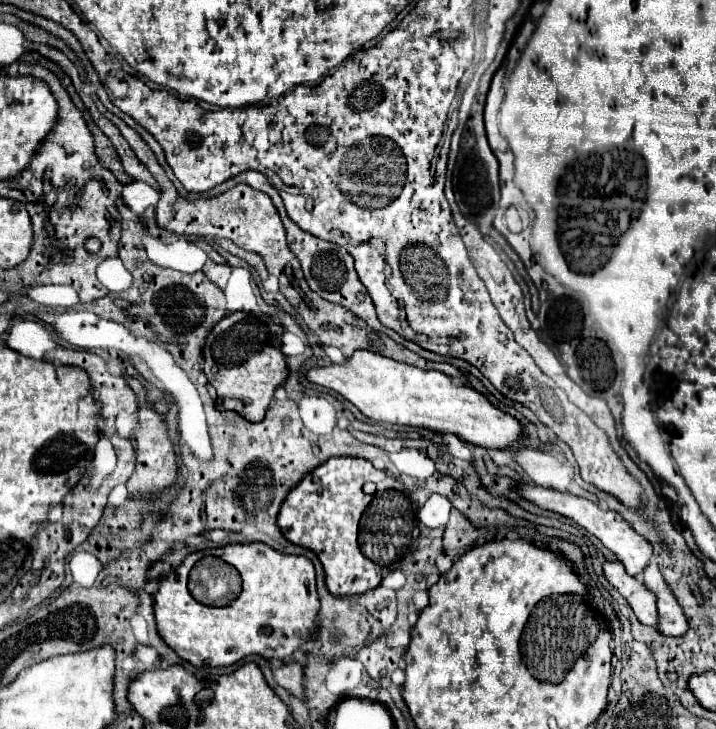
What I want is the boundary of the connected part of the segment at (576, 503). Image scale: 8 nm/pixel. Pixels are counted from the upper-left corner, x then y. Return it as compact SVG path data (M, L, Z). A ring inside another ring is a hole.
M527 481L519 483L517 489L527 501L531 501L531 503L547 509L547 511L555 511L559 515L565 515L565 517L573 519L575 523L579 523L583 529L587 529L591 535L595 535L609 551L613 551L617 555L617 559L625 565L625 571L629 575L633 575L633 577L641 575L643 569L649 565L649 561L653 557L653 547L619 513L603 511L599 505L591 503L589 499L581 499L581 497L571 495L571 493L561 493L561 491L555 491L555 489L539 487L539 485L533 485L533 483L527 483Z

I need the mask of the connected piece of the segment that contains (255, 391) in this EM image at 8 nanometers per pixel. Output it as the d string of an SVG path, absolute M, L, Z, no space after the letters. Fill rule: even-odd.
M237 311L221 319L207 335L205 353L205 375L217 389L219 407L233 409L249 421L263 421L275 389L289 377L287 357L281 351L283 327L271 317Z

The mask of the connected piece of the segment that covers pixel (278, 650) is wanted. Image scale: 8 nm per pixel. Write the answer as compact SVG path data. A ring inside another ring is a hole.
M237 543L237 545L225 545L217 547L211 551L199 551L189 555L173 573L161 579L161 587L155 593L155 617L157 617L157 627L159 633L163 635L165 643L175 649L175 653L189 661L195 667L211 665L211 667L225 667L225 665L235 665L247 655L263 655L267 659L281 659L281 661L291 661L293 653L305 645L315 631L317 625L317 615L319 615L319 595L317 595L317 585L315 585L315 569L313 563L303 557L303 555L285 555L275 549L271 549L265 543ZM203 555L217 555L229 565L233 565L241 577L243 577L243 591L239 597L227 605L227 607L205 607L199 601L191 597L187 591L187 575L195 561Z

